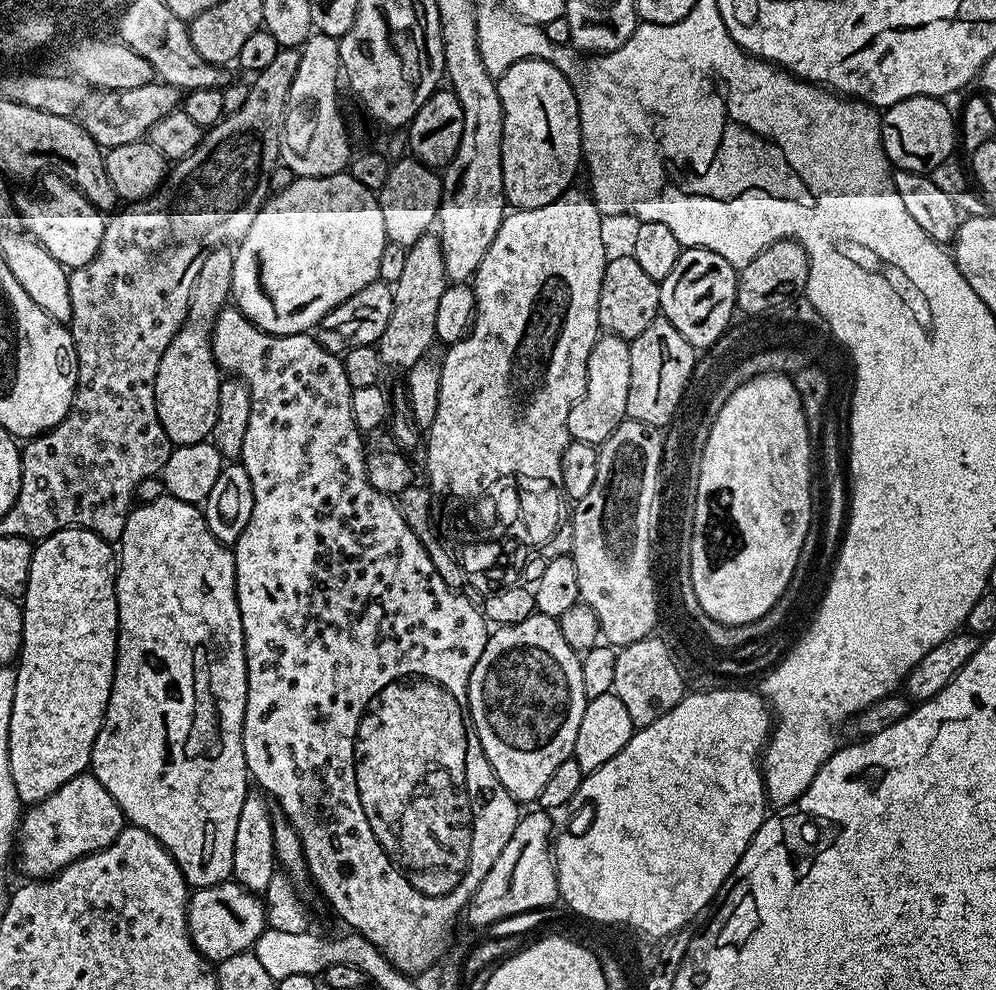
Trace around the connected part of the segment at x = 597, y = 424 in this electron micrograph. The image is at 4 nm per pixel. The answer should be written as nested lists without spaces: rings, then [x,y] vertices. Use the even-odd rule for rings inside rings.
[[[602,334],[590,350],[586,366],[586,390],[584,397],[572,405],[568,419],[569,437],[578,442],[604,443],[610,434],[626,419],[626,394],[630,394],[630,344],[621,336]]]

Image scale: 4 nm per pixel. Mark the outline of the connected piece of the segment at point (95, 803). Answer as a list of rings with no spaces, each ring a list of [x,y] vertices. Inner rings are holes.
[[[91,774],[78,775],[70,778],[60,789],[54,790],[44,801],[31,805],[23,813],[18,831],[18,856],[20,852],[20,868],[28,878],[51,878],[66,866],[70,866],[78,858],[89,856],[91,852],[102,850],[118,838],[118,834],[126,827],[126,821],[118,802]]]

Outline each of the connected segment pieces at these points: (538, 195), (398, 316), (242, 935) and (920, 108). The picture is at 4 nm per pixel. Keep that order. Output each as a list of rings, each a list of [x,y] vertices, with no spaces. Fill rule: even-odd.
[[[531,58],[514,62],[510,66],[510,70],[506,70],[498,77],[496,80],[496,89],[498,90],[498,98],[502,102],[502,114],[504,115],[504,121],[502,122],[502,182],[504,183],[505,201],[513,209],[546,206],[550,202],[557,200],[563,192],[567,192],[573,187],[572,179],[576,176],[576,167],[581,167],[582,164],[580,103],[576,100],[576,92],[572,89],[572,83],[552,63],[548,60],[533,60]]]
[[[439,235],[418,238],[418,242],[407,249],[402,275],[392,289],[394,310],[390,310],[390,322],[386,322],[386,330],[378,345],[381,365],[407,370],[429,355],[428,347],[437,343],[434,321],[438,302],[449,283]]]
[[[225,882],[197,888],[188,898],[188,936],[194,946],[210,962],[219,962],[249,951],[266,927],[265,905],[255,892],[248,892],[242,885]]]
[[[915,96],[883,109],[880,141],[885,157],[899,171],[930,174],[953,155],[952,147],[958,144],[958,124],[952,121],[952,112],[944,104],[947,103],[935,96]]]

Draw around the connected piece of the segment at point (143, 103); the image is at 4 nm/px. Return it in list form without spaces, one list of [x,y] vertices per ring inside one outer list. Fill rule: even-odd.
[[[151,82],[144,86],[124,91],[104,90],[99,95],[100,97],[96,101],[93,99],[79,113],[78,119],[80,125],[90,134],[90,138],[94,138],[94,142],[104,150],[129,144],[135,140],[145,139],[149,130],[162,117],[177,111],[178,105],[182,100],[181,89],[172,88],[171,85],[163,82]]]

